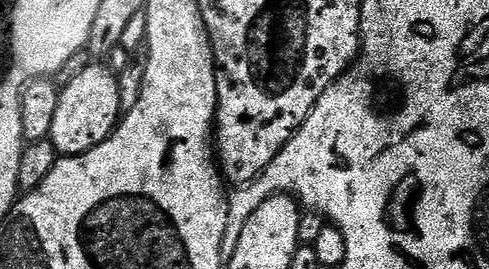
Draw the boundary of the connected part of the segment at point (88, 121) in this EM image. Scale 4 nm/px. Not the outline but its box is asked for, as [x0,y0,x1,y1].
[49,62,120,156]

